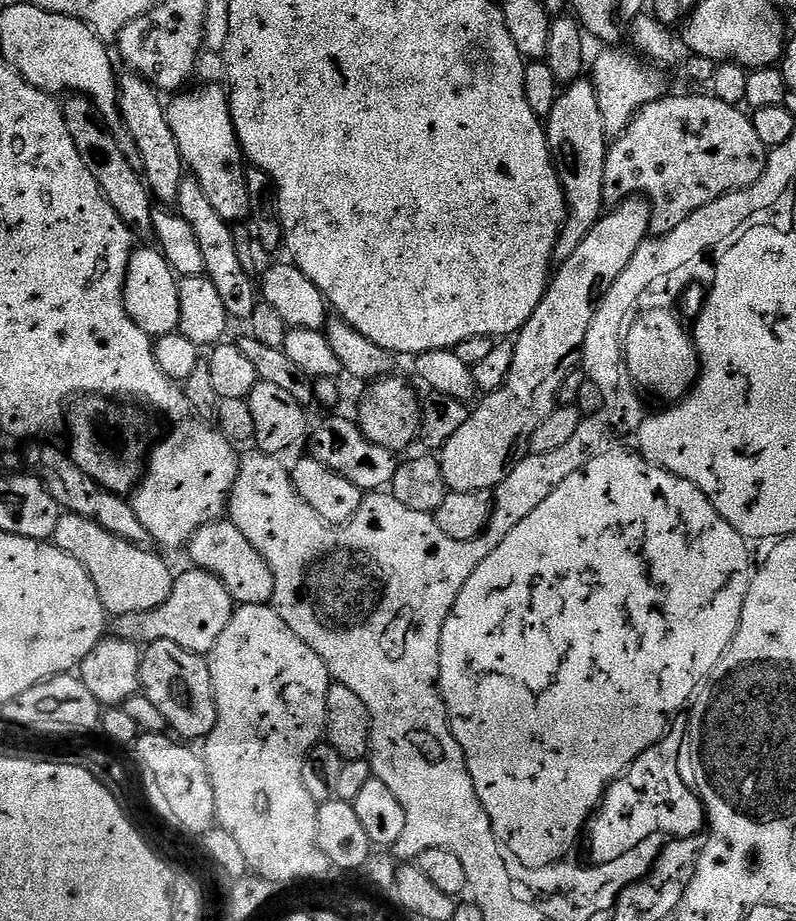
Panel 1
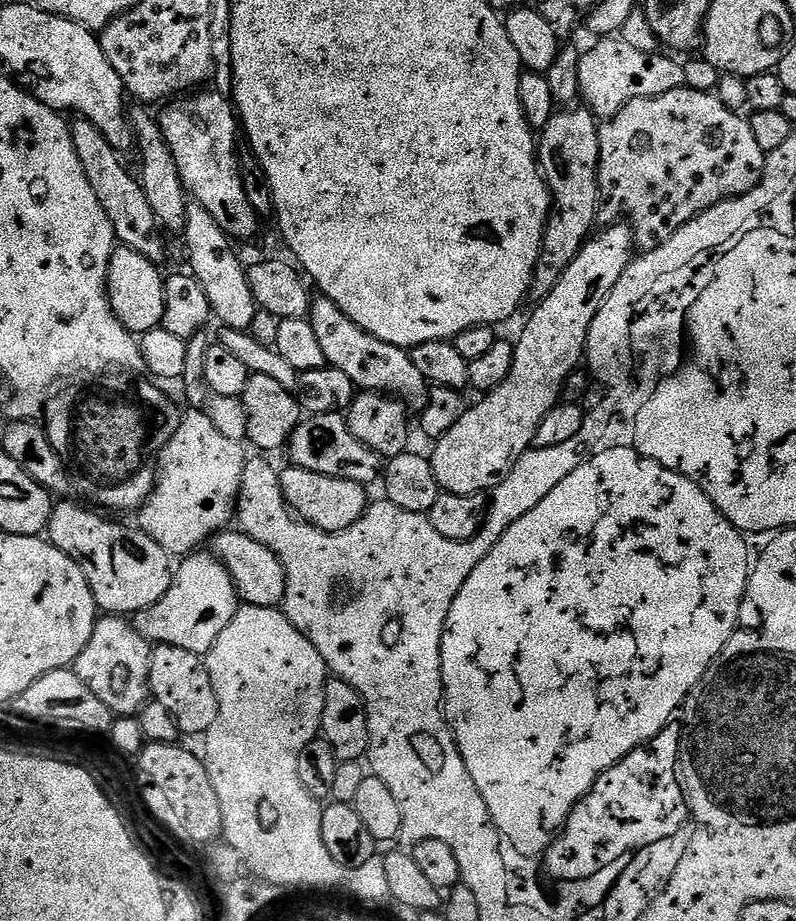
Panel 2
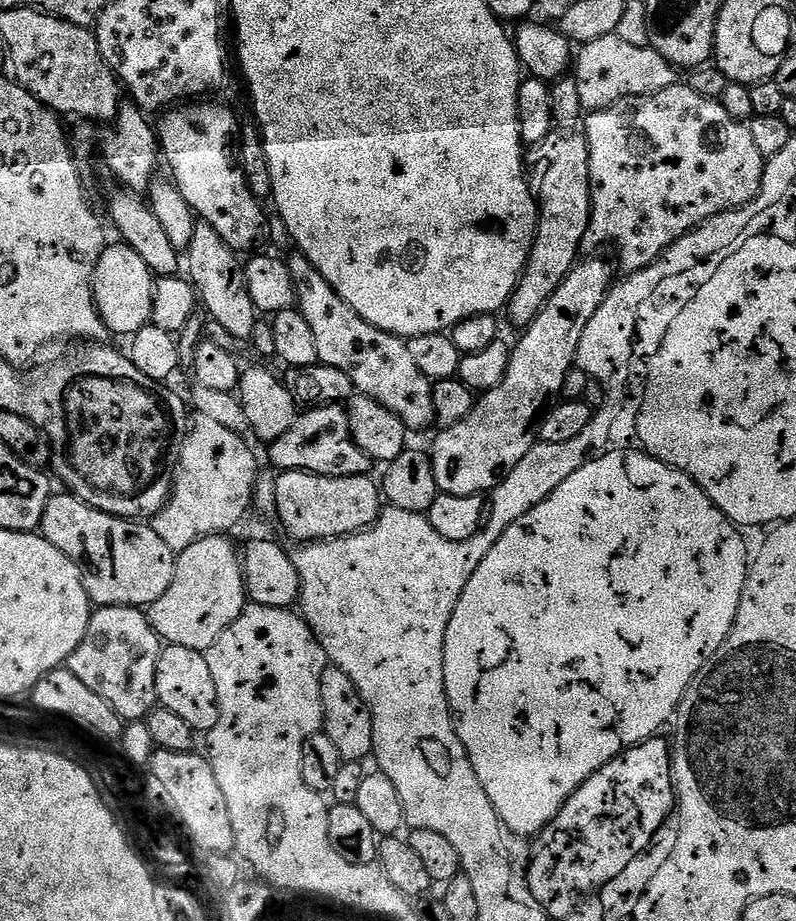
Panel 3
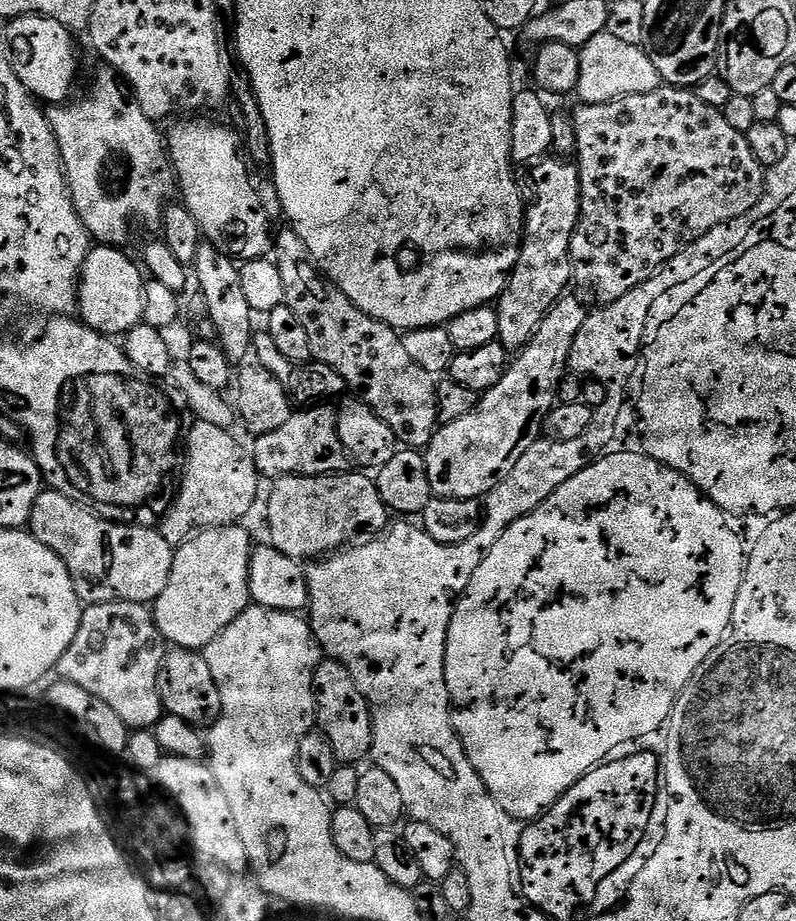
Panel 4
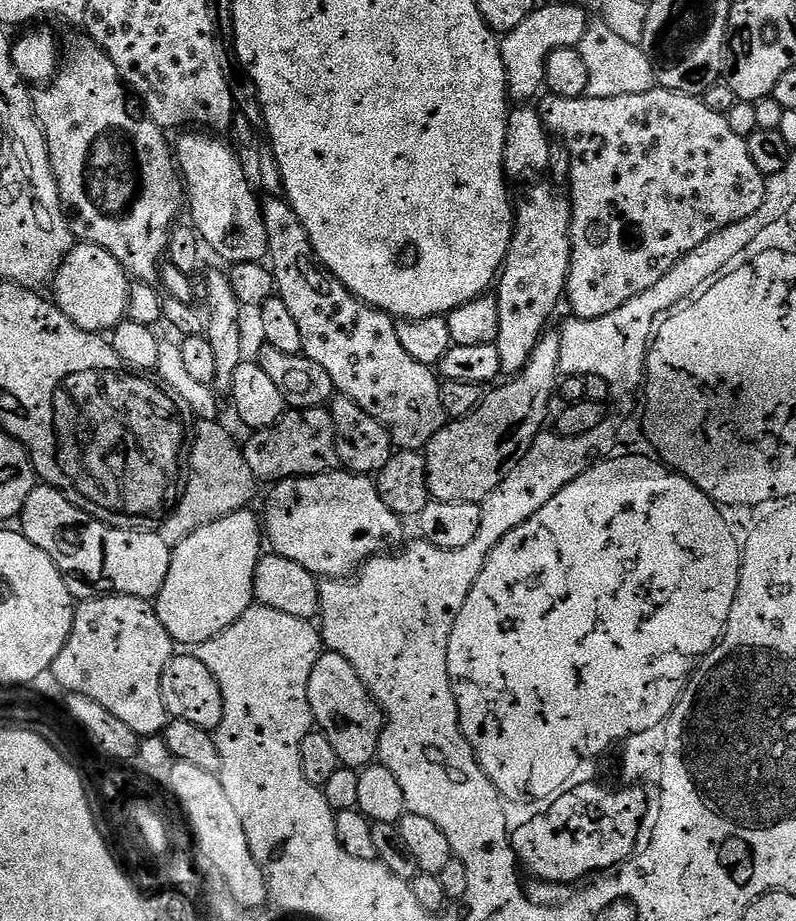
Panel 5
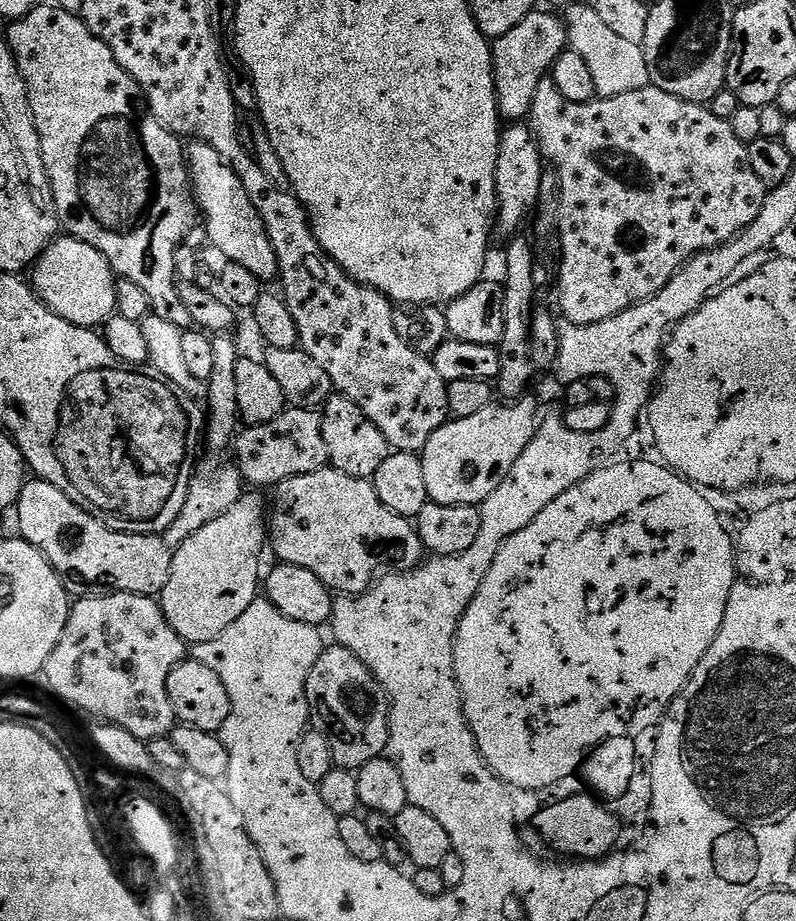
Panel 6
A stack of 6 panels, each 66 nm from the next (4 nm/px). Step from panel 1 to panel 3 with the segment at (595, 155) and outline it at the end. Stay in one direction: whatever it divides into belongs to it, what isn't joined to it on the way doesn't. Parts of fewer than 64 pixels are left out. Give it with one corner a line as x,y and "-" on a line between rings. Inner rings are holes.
553,130
547,140
535,145
530,160
541,172
538,184
540,221
532,243
532,256
524,268
524,278
518,282
511,300
508,301
506,316
520,330
528,327
550,302
550,298
562,286
562,282
578,263
576,255
584,248
586,230
590,226
592,195
590,194
590,150
586,138
579,131
562,132

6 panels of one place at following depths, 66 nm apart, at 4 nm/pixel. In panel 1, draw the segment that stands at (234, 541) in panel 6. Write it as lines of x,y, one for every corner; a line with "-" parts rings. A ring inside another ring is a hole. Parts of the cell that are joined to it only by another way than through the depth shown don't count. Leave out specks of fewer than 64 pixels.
191,570
175,577
172,593
168,601
155,608
152,612
145,612
138,616
123,617
123,639
132,644
156,646
159,640
167,642
173,648
181,648
187,652
197,654
211,654
218,638
232,621
234,601
231,594
222,586
222,582
209,572

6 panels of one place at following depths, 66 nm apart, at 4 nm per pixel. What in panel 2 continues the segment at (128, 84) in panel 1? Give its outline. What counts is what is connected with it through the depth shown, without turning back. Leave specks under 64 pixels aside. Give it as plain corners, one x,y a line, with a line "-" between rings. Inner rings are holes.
144,112
131,113
131,125
135,131
138,153
140,152
140,168
138,179
144,186
146,202
150,202
154,210
154,218
158,218
161,228
165,233
183,233
186,226
186,216
190,197
188,191
184,189
182,174
178,170
178,162
174,160
174,154
170,152
170,146
163,136
157,117
147,116

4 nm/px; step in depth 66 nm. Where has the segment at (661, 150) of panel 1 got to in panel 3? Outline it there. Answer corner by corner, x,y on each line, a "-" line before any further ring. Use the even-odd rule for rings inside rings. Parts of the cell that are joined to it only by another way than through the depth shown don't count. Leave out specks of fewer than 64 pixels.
677,82
674,86
657,92
655,96
628,96
609,108
588,112
582,124
582,134
590,150
590,194
592,195
592,213
590,226
586,230
584,248
588,250
617,248
620,251
620,264
625,268
623,271
628,274
650,267
664,255
671,244
678,242
687,232
694,231
710,218
723,212
733,212
736,208
745,208
756,197
762,186
766,157
758,154
758,146
754,143
754,138
750,138
747,123
730,118
730,114
726,114
719,100
702,98
702,94
698,94
684,82

